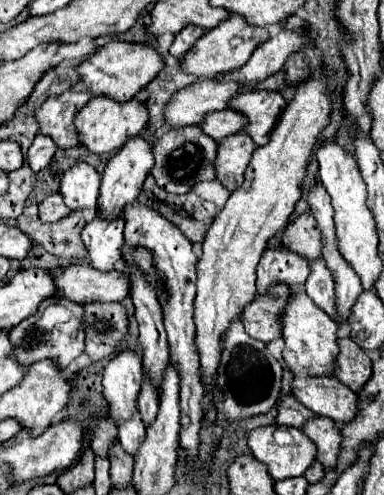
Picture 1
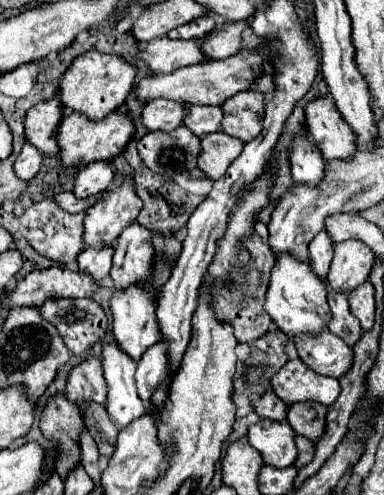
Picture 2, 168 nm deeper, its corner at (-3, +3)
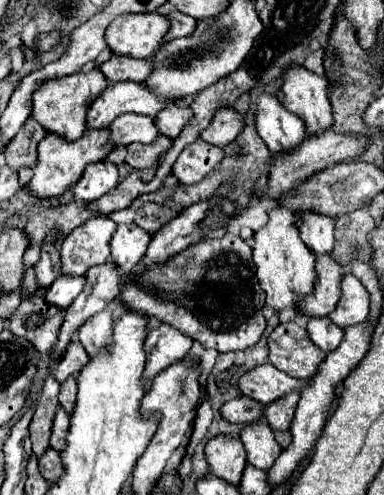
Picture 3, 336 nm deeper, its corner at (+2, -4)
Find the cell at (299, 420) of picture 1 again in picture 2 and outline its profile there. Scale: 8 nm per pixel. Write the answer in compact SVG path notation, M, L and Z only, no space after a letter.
M271 391L263 393L257 401L251 403L255 413L261 417L261 419L275 419L275 421L281 421L285 419L285 411L287 411L287 405L283 401L279 401L279 397L275 397Z

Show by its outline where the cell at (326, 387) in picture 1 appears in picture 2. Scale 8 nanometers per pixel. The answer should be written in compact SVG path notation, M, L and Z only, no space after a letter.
M299 359L287 361L273 377L271 377L273 393L285 401L287 405L295 401L319 401L325 407L335 403L339 397L339 381L333 377L323 377L313 373Z

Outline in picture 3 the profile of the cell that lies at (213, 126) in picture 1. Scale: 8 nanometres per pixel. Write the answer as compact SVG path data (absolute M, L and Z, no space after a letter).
M168 106L156 114L156 124L164 136L176 138L180 136L182 128L190 122L190 108L188 106Z

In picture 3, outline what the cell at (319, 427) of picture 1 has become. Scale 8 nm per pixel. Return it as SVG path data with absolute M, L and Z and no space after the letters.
M292 392L292 394L284 396L282 400L276 400L274 404L268 404L264 408L264 418L268 420L268 424L274 430L288 432L290 430L290 424L294 420L294 412L296 412L298 400L300 400L300 394L298 392Z

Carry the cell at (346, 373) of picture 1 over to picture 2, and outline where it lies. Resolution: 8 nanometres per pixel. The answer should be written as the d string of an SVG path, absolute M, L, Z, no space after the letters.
M327 329L317 335L301 333L291 337L291 343L295 345L301 361L315 373L339 379L351 365L351 347L343 345L343 341Z

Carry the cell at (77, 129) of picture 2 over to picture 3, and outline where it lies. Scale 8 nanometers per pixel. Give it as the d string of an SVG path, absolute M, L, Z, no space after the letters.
M106 128L86 130L84 136L80 136L78 140L72 140L72 142L62 140L62 136L48 134L38 144L38 164L32 168L34 176L28 182L28 188L38 198L60 196L62 192L66 192L70 186L74 186L78 182L78 178L82 176L86 164L104 160L112 150L114 150L114 146L110 144L110 130L106 130Z

